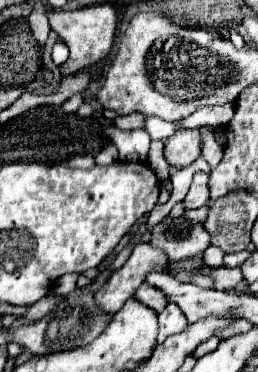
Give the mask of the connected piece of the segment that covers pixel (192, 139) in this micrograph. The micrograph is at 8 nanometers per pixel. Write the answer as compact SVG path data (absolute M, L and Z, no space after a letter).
M177 131L165 145L165 159L179 169L191 165L201 155L201 135L193 131Z

